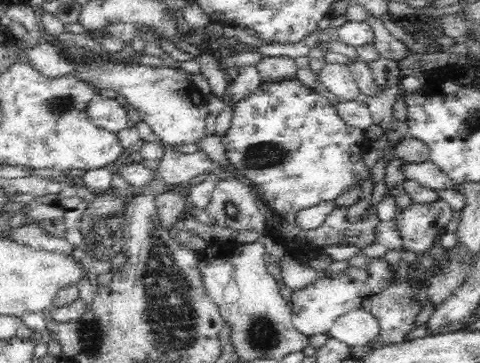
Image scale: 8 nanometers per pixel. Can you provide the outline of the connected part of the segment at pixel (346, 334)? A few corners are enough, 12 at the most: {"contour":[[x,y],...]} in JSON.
{"contour":[[359,308],[339,316],[327,334],[348,347],[369,344],[377,319]]}

